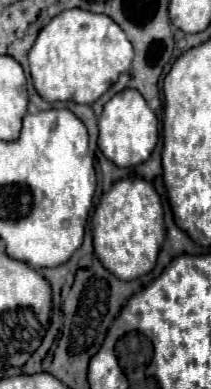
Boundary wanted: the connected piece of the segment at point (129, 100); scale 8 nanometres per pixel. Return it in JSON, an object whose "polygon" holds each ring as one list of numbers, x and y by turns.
{"polygon":[[123,90,115,94,103,108,99,118,99,148,119,168,139,166,149,160,159,140,159,120,137,90]]}

